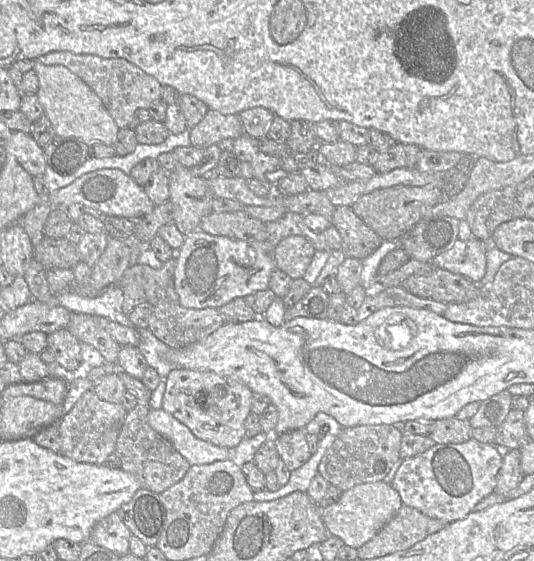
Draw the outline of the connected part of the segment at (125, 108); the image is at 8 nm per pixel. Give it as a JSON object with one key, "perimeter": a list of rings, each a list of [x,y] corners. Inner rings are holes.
{"perimeter":[[[51,52],[37,58],[36,61],[44,65],[63,65],[82,79],[102,100],[120,129],[129,127],[137,110],[149,109],[162,99],[162,84],[126,59],[103,59],[94,55],[72,52]]]}

